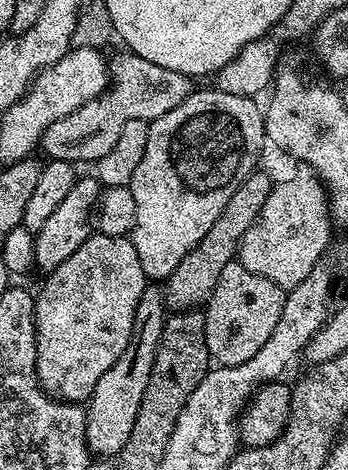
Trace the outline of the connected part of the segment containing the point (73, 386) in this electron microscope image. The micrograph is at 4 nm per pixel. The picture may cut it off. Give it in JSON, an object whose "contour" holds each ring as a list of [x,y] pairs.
{"contour":[[[102,234],[91,235],[81,246],[81,250],[69,254],[69,258],[65,258],[65,262],[61,262],[61,266],[57,266],[57,270],[46,273],[44,280],[47,281],[44,282],[43,289],[35,296],[35,337],[37,338],[37,378],[39,384],[44,392],[54,400],[66,400],[68,404],[86,402],[91,399],[97,382],[101,382],[101,374],[105,374],[105,370],[109,370],[109,366],[113,366],[113,362],[117,362],[117,358],[121,358],[121,350],[125,350],[125,346],[129,346],[129,338],[133,330],[133,318],[137,314],[137,302],[141,302],[141,294],[149,286],[149,281],[141,270],[141,258],[137,258],[137,250],[133,246],[133,242],[125,236],[105,236]]]}

